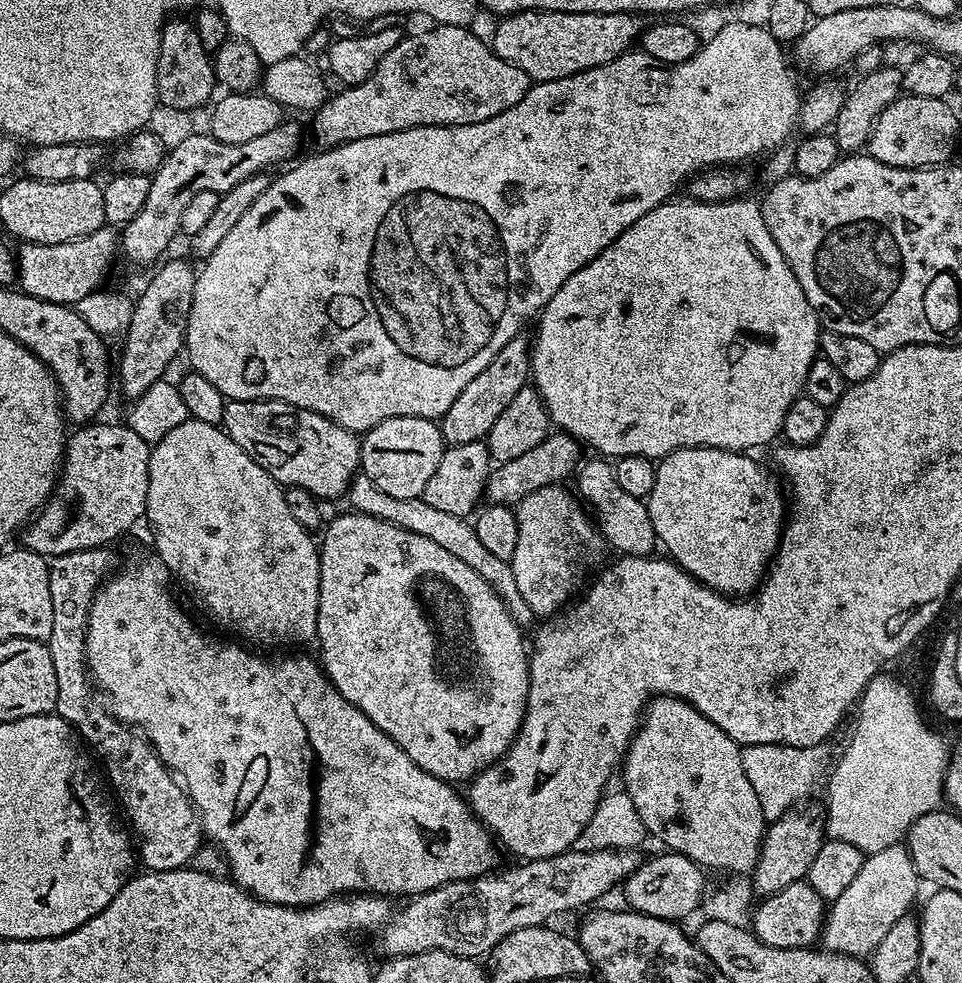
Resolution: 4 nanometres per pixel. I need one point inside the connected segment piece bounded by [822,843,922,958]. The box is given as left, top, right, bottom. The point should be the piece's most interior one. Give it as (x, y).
(887, 885)

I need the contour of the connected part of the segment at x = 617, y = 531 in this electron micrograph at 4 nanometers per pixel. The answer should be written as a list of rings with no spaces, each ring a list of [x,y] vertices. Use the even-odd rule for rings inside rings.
[[[604,458],[585,459],[575,473],[575,491],[579,499],[590,509],[594,523],[604,535],[604,543],[620,556],[651,556],[657,551],[658,541],[654,522],[650,522],[647,503],[633,498],[627,490],[618,486],[618,478],[614,478],[612,464]]]

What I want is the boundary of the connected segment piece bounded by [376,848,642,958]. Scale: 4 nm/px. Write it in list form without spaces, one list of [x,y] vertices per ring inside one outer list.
[[[620,848],[620,849],[592,849],[589,852],[581,851],[581,850],[569,850],[566,852],[563,852],[562,854],[554,854],[550,858],[542,858],[541,860],[525,860],[523,862],[516,862],[516,865],[513,866],[513,868],[504,868],[501,867],[499,870],[493,870],[483,876],[475,876],[473,880],[455,880],[454,882],[450,882],[446,886],[438,886],[434,890],[430,890],[429,892],[423,892],[420,896],[413,896],[411,899],[407,901],[408,905],[405,906],[405,908],[400,908],[391,913],[389,915],[388,919],[384,921],[382,927],[379,929],[378,935],[380,937],[377,938],[376,944],[378,947],[380,947],[380,952],[382,955],[384,955],[384,958],[395,958],[397,956],[409,956],[410,954],[418,954],[419,952],[449,952],[450,954],[454,954],[455,956],[466,956],[469,958],[484,958],[487,957],[488,953],[491,952],[492,948],[494,946],[498,946],[498,942],[502,942],[502,938],[506,938],[506,934],[514,934],[514,930],[522,930],[523,928],[529,928],[530,926],[544,926],[549,923],[548,920],[551,918],[551,916],[556,916],[559,914],[559,912],[572,912],[575,910],[575,908],[584,908],[587,909],[589,906],[587,904],[592,904],[595,902],[595,900],[600,900],[603,898],[604,895],[607,894],[608,891],[611,890],[611,888],[619,889],[621,885],[623,885],[624,881],[628,879],[628,876],[630,874],[634,874],[634,870],[638,870],[638,866],[642,862],[642,856],[639,856],[640,853],[637,851],[636,848]]]

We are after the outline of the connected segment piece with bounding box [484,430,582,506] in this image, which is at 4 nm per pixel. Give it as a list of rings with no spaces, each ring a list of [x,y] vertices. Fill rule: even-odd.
[[[553,431],[541,444],[534,446],[534,450],[529,450],[527,454],[522,454],[511,462],[496,464],[484,487],[484,500],[488,504],[515,506],[522,502],[522,498],[526,498],[526,494],[534,494],[534,490],[559,485],[568,475],[569,479],[577,471],[580,451],[582,445],[579,440],[575,440],[567,432]]]

